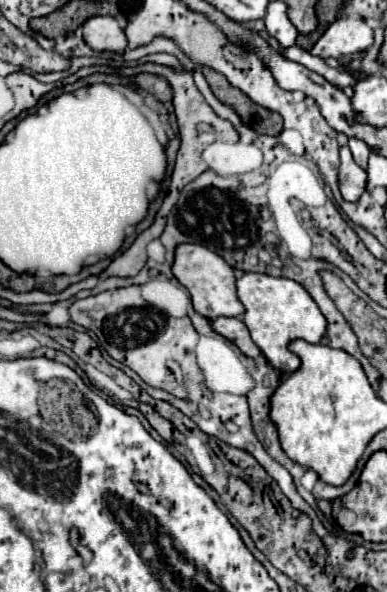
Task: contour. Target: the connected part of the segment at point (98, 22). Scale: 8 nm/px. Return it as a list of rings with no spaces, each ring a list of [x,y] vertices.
[[[92,16],[82,24],[84,42],[96,50],[110,50],[110,52],[124,52],[128,40],[116,18],[112,16]]]

